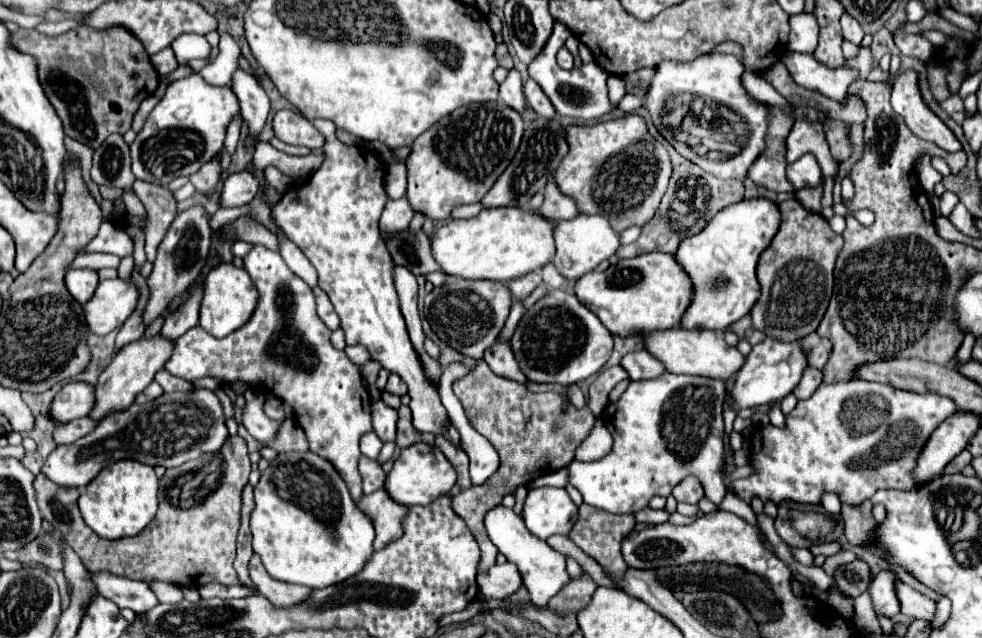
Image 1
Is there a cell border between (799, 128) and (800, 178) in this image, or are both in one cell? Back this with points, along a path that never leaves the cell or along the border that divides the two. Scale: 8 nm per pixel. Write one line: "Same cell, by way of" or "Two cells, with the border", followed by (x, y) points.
Two cells, with the border (788, 164), (794, 163), (803, 155), (806, 155), (806, 152), (812, 152), (818, 159), (825, 175)

